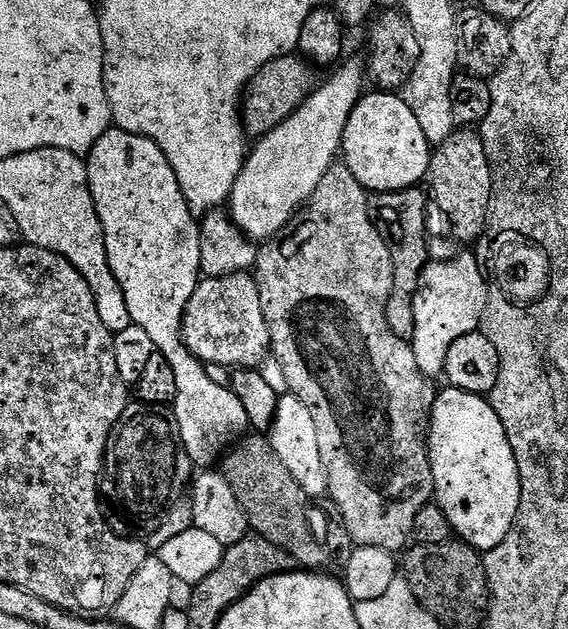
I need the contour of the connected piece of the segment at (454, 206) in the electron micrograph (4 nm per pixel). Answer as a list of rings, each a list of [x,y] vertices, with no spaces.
[[[456,129],[451,136],[434,148],[431,164],[427,170],[426,182],[429,186],[429,195],[441,210],[447,214],[448,224],[454,228],[458,223],[475,223],[475,219],[487,218],[487,210],[493,204],[493,184],[491,181],[491,166],[485,153],[482,134],[475,129]]]

